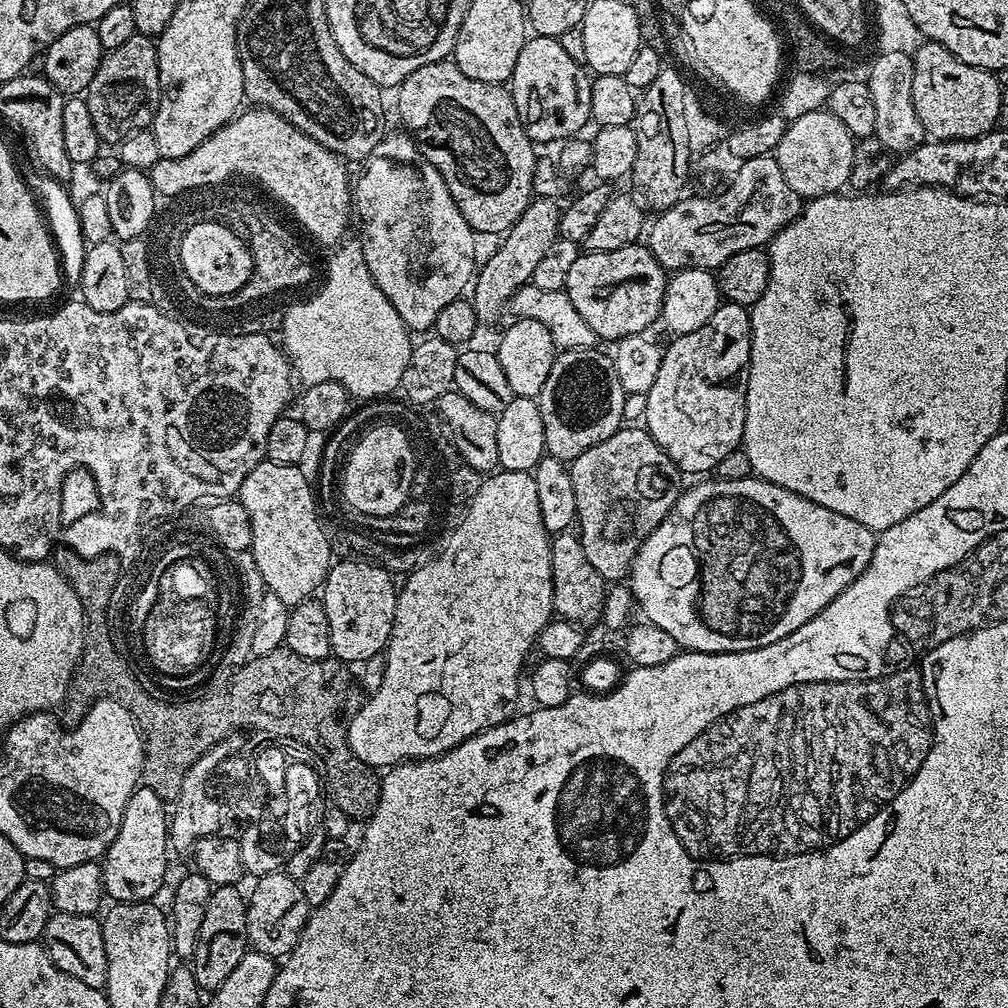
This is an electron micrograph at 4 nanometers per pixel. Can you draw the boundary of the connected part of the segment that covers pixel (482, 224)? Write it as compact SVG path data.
M446 59L418 66L414 74L410 74L398 85L394 95L396 112L405 124L403 127L415 140L420 155L435 166L438 174L442 174L458 210L462 210L462 218L466 218L472 231L477 234L504 234L512 228L534 199L532 183L538 153L518 118L511 91L503 84L466 78L466 74L462 74L455 62Z

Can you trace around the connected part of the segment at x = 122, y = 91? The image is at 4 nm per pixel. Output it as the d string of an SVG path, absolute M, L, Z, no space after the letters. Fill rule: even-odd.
M139 34L129 38L123 46L109 48L100 59L98 70L90 82L86 99L94 130L105 145L119 145L131 132L151 125L160 101L160 71L156 57L156 40Z

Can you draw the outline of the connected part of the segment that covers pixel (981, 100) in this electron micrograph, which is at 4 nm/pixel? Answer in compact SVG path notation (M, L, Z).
M929 40L921 43L911 53L914 74L914 110L918 110L918 122L922 122L925 137L934 140L973 140L993 131L1000 122L1000 110L1006 103L1005 93L996 81L995 71L962 62L946 46Z

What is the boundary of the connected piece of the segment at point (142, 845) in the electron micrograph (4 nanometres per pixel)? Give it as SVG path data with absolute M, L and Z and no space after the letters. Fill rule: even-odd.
M137 787L124 811L122 826L102 857L103 891L112 895L113 901L148 902L163 886L170 853L169 823L165 800L150 787Z

